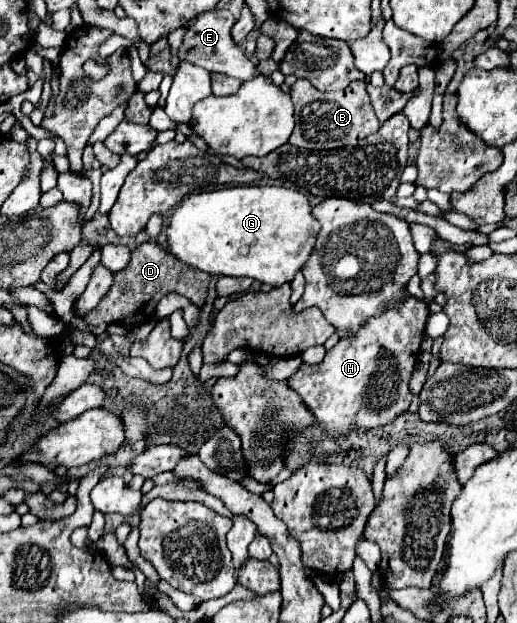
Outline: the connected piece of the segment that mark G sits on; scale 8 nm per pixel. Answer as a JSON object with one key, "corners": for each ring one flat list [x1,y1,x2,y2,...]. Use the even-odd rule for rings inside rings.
{"corners":[[225,187,217,191,189,195,171,215,167,227,167,253,177,257,181,263,213,275,227,277,253,277,261,283,279,287,291,283,295,273,303,269,303,261,311,255,315,235,319,233,319,221,311,215,311,205,305,195,287,187]]}

